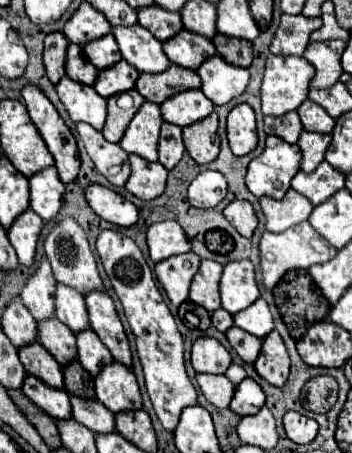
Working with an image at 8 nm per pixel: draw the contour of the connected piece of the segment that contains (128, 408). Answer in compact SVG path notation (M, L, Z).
M120 362L108 364L96 376L96 398L114 414L134 412L142 408L142 396L136 376Z

